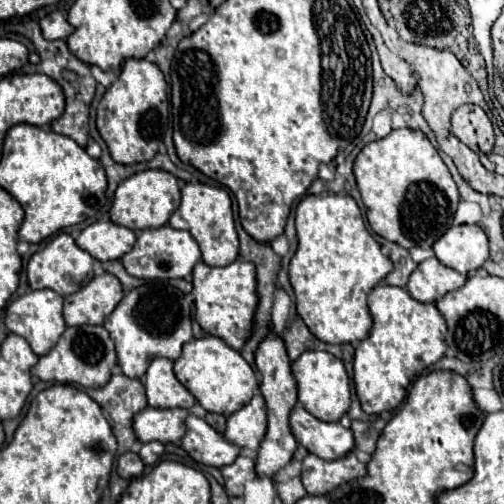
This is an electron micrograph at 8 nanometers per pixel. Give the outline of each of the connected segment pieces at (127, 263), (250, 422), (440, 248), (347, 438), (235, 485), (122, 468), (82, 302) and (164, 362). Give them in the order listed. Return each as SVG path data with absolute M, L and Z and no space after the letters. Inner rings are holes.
M170 225L158 229L144 229L138 233L134 249L122 257L126 273L140 279L174 279L188 277L200 259L200 249L188 231L172 229Z
M256 393L248 405L244 405L226 419L224 437L242 449L256 451L264 433L266 433L266 405L262 395Z
M454 225L434 243L434 253L442 265L468 275L488 259L488 237L478 225Z
M296 405L290 413L290 429L294 439L320 459L338 459L352 451L352 431L340 423L324 423L310 415L302 405Z
M238 455L234 463L224 465L220 471L222 471L222 477L224 477L226 493L230 497L242 495L244 493L244 483L252 481L256 477L254 461L250 457L246 457L246 455Z
M128 451L128 453L122 453L122 455L118 457L118 467L116 467L116 471L118 471L120 477L132 479L132 477L142 475L144 463L142 463L142 459L138 457L138 453Z
M114 275L94 277L78 293L64 297L64 321L68 327L102 325L122 297L124 291Z
M166 357L152 359L144 375L144 387L150 407L192 409L192 405L196 403L194 395L176 379L172 371L172 361Z

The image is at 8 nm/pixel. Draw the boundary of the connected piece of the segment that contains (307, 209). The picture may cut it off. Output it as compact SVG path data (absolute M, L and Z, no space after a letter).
M306 195L296 207L298 249L290 261L288 275L296 295L298 315L308 329L324 343L356 343L368 337L372 317L368 313L368 293L392 271L392 261L380 253L378 241L366 231L360 207L350 195Z

